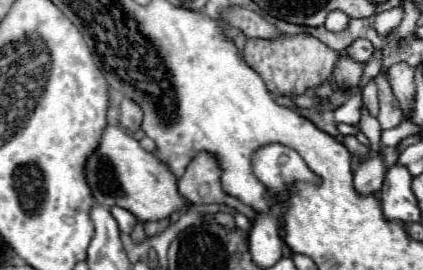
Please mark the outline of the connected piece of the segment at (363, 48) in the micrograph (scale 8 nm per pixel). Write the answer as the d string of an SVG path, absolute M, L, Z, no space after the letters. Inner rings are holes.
M356 40L356 42L352 42L352 46L348 46L346 50L342 50L342 52L338 52L338 56L344 56L344 58L348 58L348 60L356 60L356 62L368 62L370 60L370 56L372 56L372 44L368 42L368 40Z

